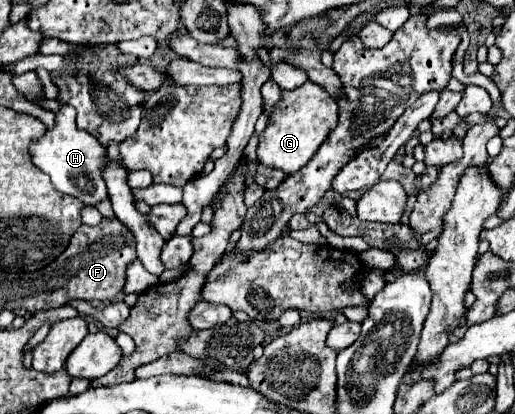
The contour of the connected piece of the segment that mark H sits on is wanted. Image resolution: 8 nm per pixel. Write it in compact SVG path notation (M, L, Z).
M63 106L55 112L55 126L47 128L39 140L33 140L29 150L33 166L49 174L59 192L79 198L85 206L97 206L105 198L105 180L101 176L105 148L89 132L81 132L75 126L75 110L71 106Z

